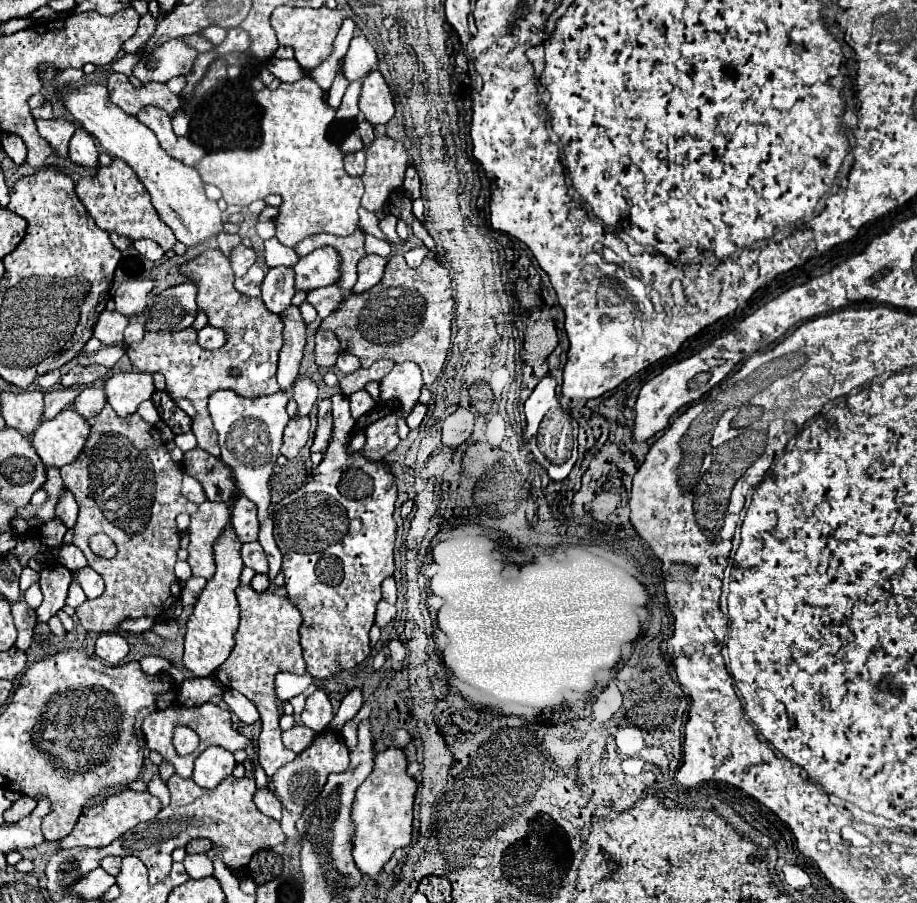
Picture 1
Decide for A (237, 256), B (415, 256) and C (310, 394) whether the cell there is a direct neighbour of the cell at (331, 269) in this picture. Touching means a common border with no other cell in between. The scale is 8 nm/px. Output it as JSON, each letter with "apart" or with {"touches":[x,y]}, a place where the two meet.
{"A":"apart","B":"apart","C":"apart"}

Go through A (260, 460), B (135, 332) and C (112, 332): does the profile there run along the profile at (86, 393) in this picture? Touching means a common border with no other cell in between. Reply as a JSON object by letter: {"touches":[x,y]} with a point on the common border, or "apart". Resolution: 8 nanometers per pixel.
{"A":"apart","B":"apart","C":"apart"}

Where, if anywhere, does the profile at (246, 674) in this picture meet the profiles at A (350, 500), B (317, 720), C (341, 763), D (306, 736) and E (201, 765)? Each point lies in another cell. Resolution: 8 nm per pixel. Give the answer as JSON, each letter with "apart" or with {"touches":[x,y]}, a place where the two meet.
{"A":{"touches":[298,630]},"B":"apart","C":{"touches":[284,765]},"D":{"touches":[286,746]},"E":"apart"}

